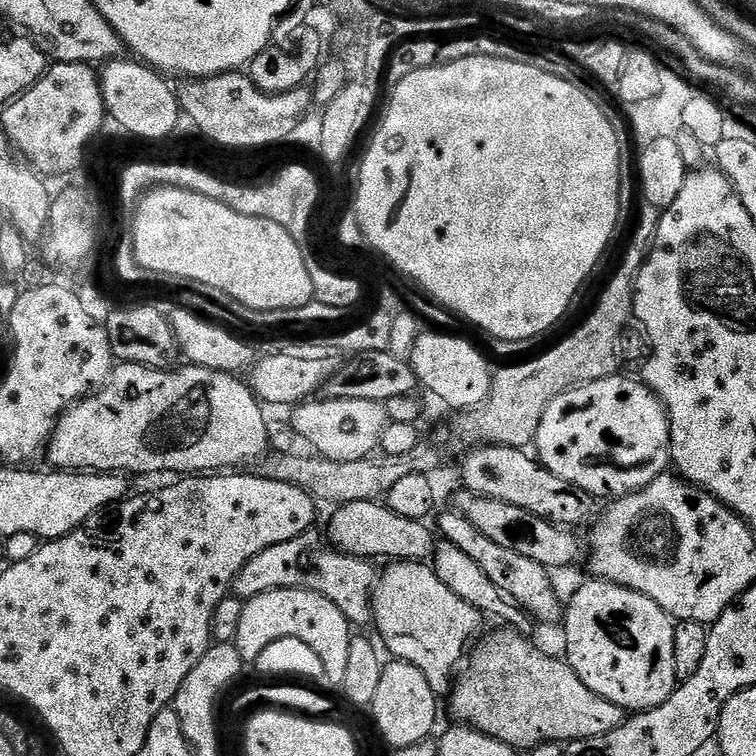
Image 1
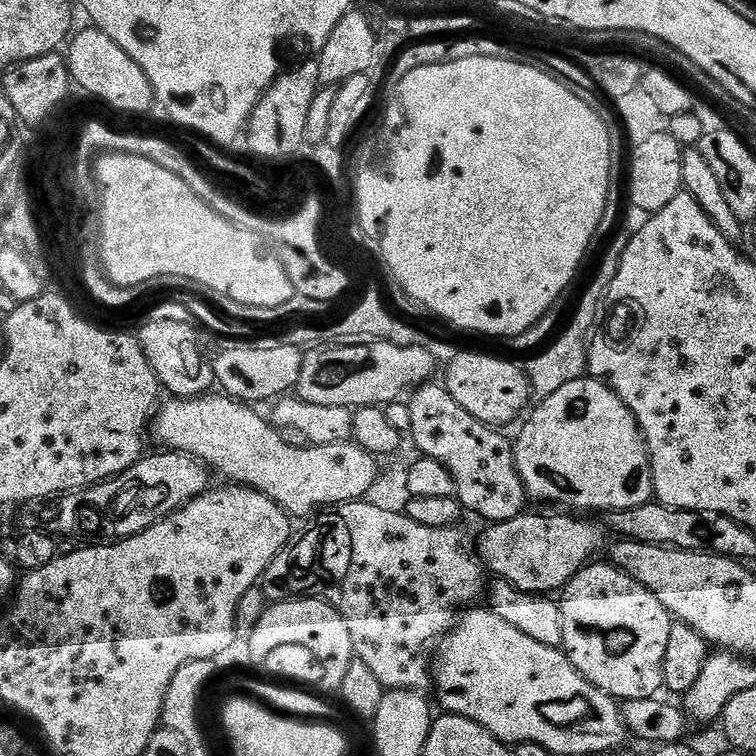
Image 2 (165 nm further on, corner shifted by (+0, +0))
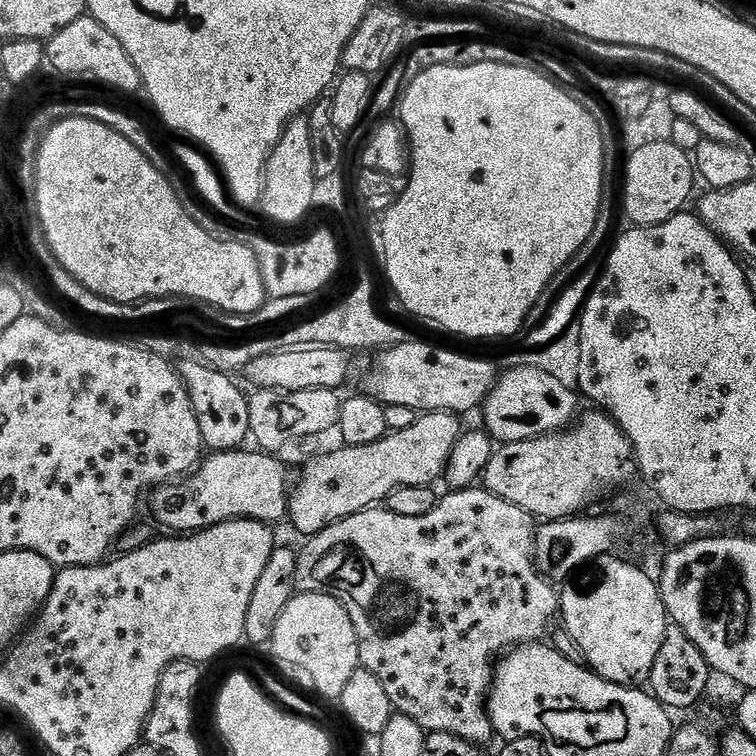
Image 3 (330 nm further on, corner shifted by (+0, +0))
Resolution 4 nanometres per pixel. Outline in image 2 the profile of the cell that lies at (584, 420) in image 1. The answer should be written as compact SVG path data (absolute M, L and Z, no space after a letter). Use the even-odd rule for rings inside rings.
M595 378L571 380L566 382L566 386L562 386L562 390L554 390L554 394L543 397L539 403L519 425L520 433L514 436L512 450L524 489L533 501L565 504L568 507L565 509L575 510L580 514L607 514L637 508L653 499L650 454L644 435L640 432L634 414L624 405L622 398L614 394L609 384Z

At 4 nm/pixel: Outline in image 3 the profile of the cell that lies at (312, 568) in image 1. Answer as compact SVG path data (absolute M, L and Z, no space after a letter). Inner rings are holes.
M480 486L463 488L460 491L452 490L447 494L449 496L441 495L434 510L430 510L430 514L422 514L422 518L406 518L403 514L388 511L387 507L373 506L350 518L334 522L318 534L307 537L303 541L304 549L301 547L296 554L298 566L294 570L294 588L297 593L325 592L330 594L330 598L342 602L358 634L360 667L370 670L370 674L378 678L378 683L386 690L393 709L399 715L414 718L414 722L418 722L418 726L422 726L425 733L449 732L466 742L484 746L487 745L487 740L493 739L494 736L488 717L488 694L492 691L494 661L501 654L519 645L543 641L553 627L552 619L557 619L560 598L553 581L544 576L536 566L538 524L531 514L522 510L522 506L514 506Z

